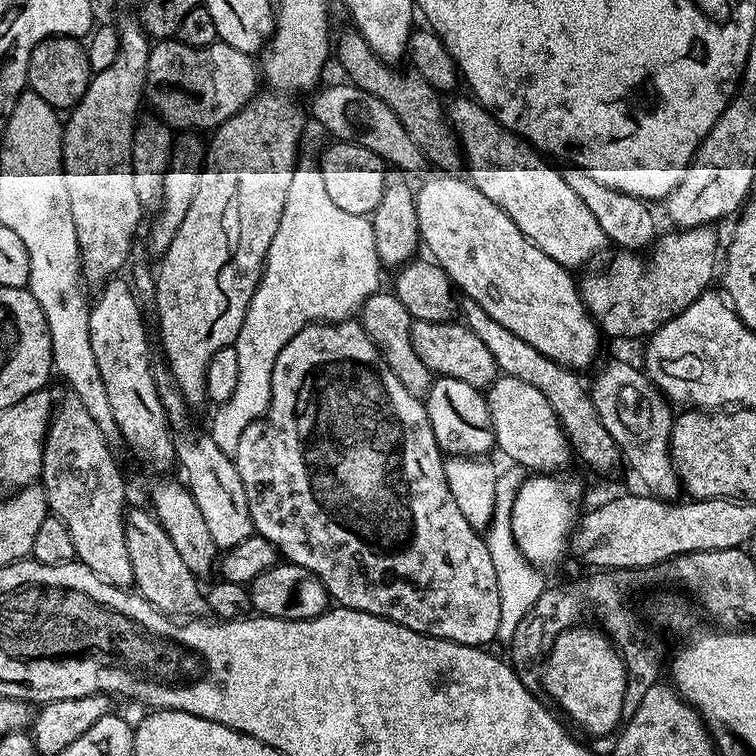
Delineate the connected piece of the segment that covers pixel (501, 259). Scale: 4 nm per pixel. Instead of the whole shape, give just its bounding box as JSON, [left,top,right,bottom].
[415,174,602,370]

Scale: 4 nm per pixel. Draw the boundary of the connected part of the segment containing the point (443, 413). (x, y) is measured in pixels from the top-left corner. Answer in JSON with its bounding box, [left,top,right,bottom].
[426,376,496,457]

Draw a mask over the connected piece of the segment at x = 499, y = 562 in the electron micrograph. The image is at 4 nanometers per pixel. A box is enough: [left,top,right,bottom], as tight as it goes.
[486,454,546,642]

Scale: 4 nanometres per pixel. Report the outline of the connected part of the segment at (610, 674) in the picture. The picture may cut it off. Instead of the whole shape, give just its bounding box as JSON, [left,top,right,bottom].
[544,628,627,737]

